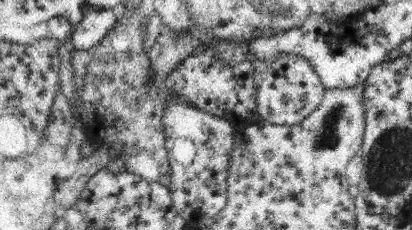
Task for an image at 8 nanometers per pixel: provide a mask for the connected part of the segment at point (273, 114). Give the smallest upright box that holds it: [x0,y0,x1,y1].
[255,53,326,127]

